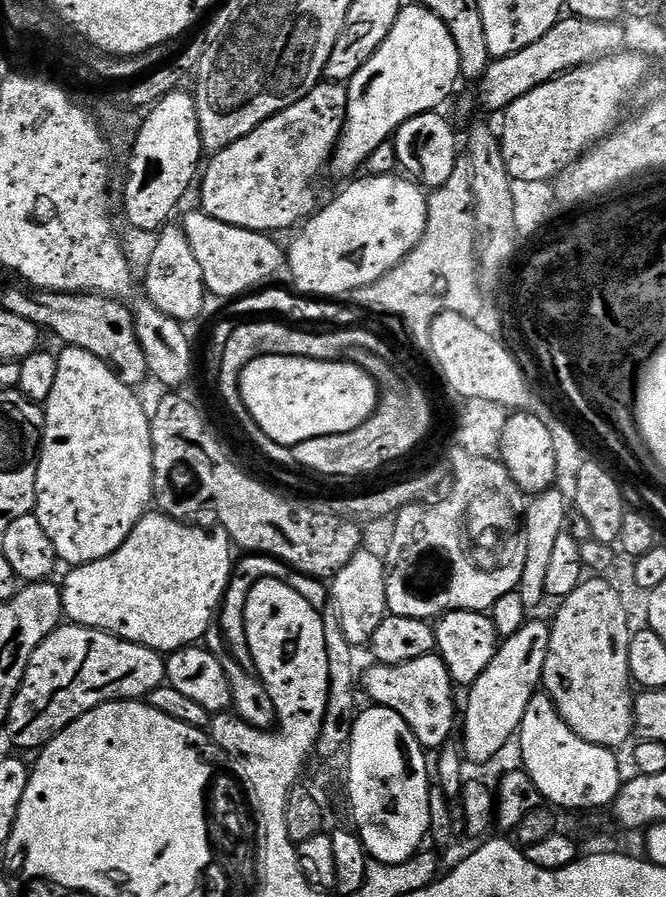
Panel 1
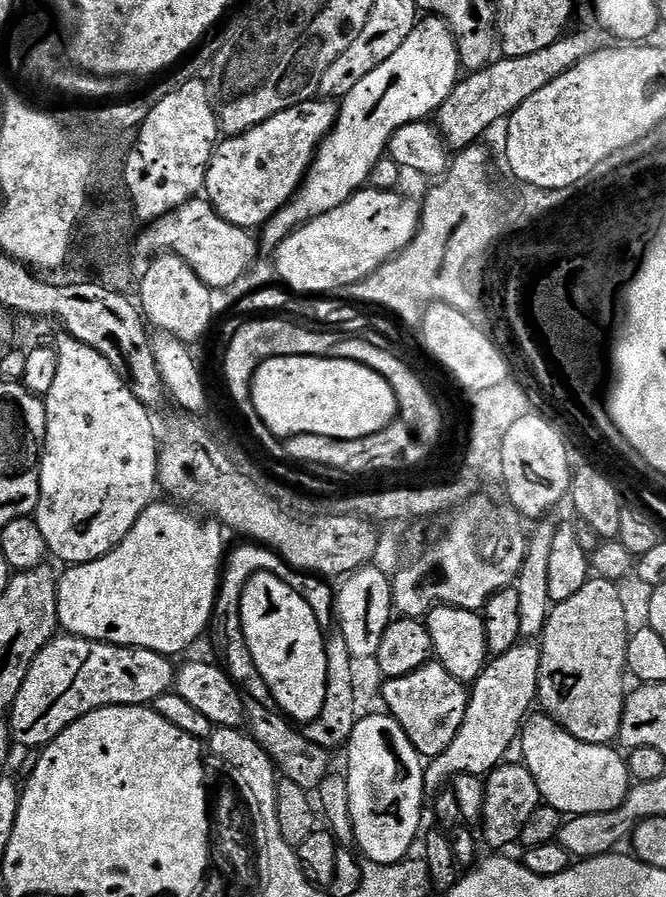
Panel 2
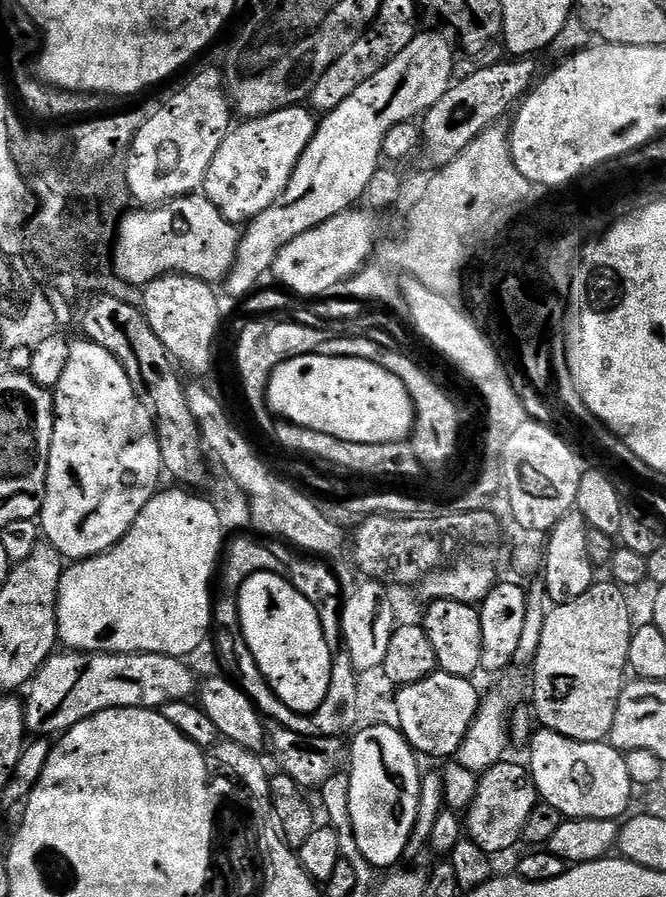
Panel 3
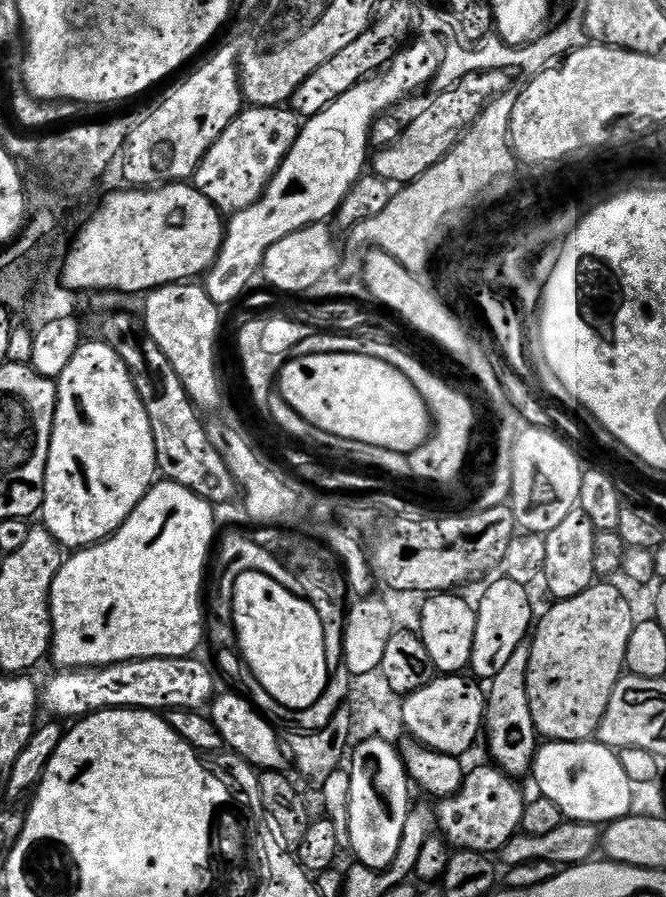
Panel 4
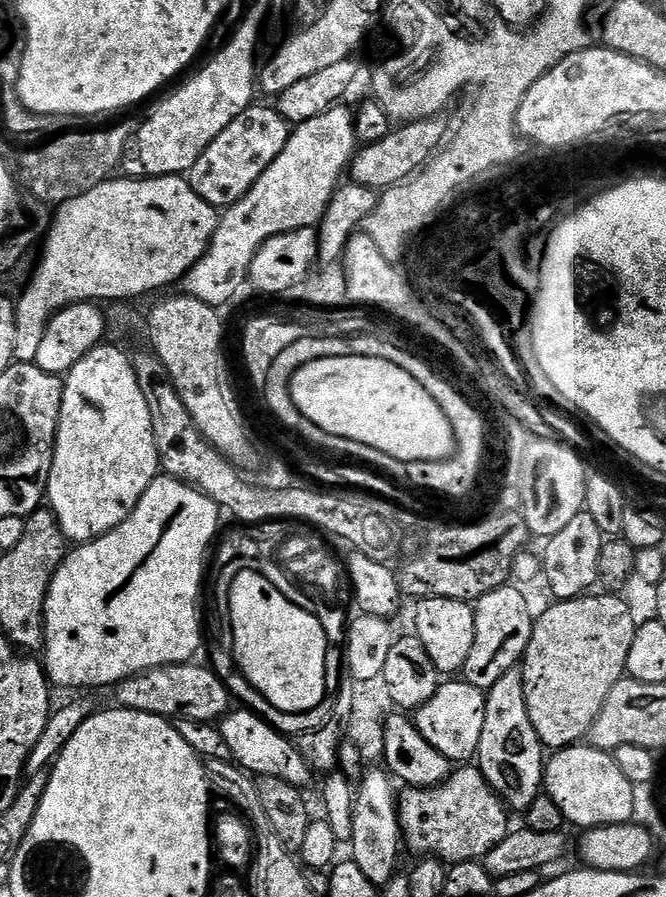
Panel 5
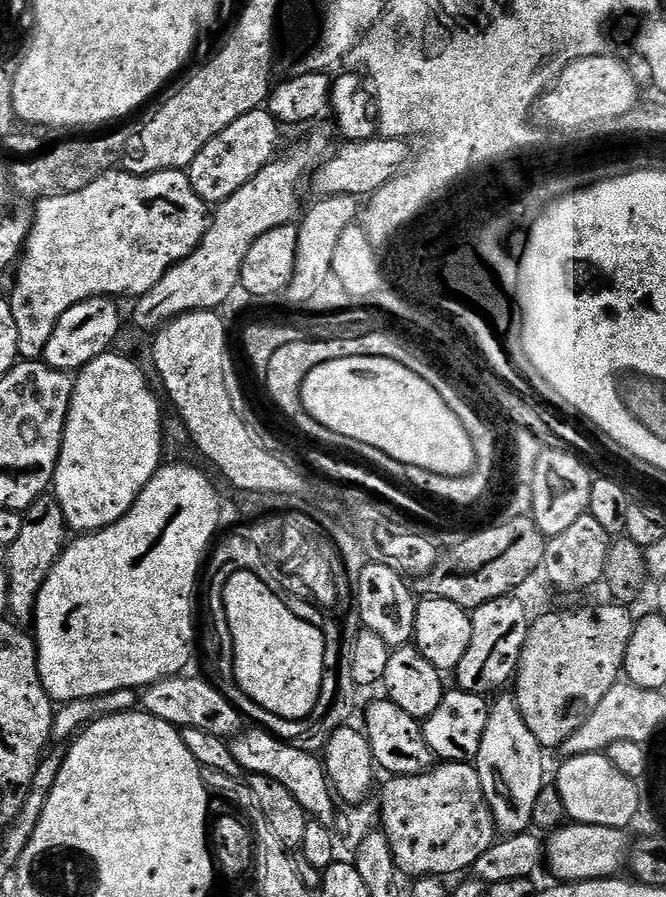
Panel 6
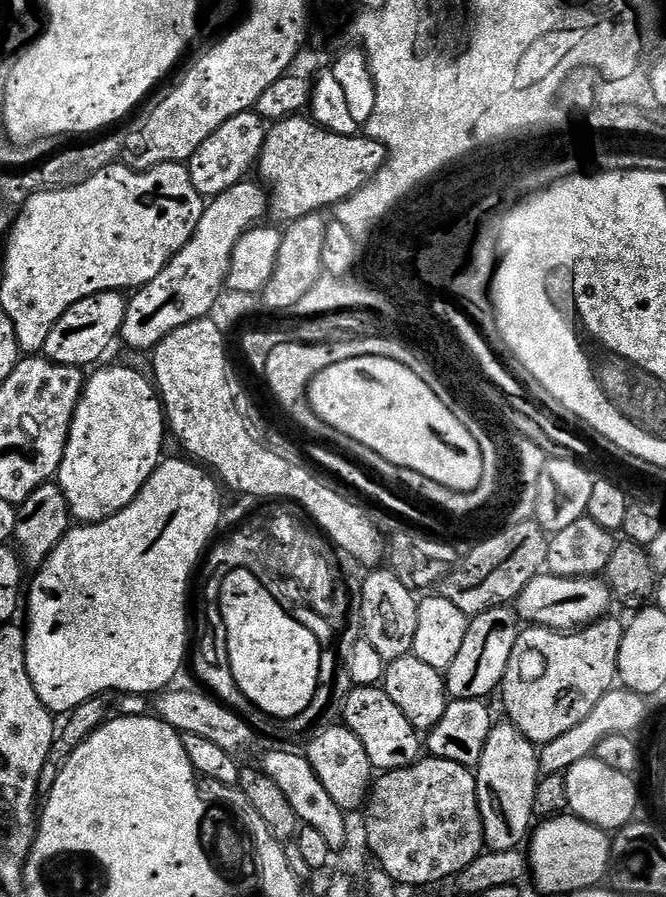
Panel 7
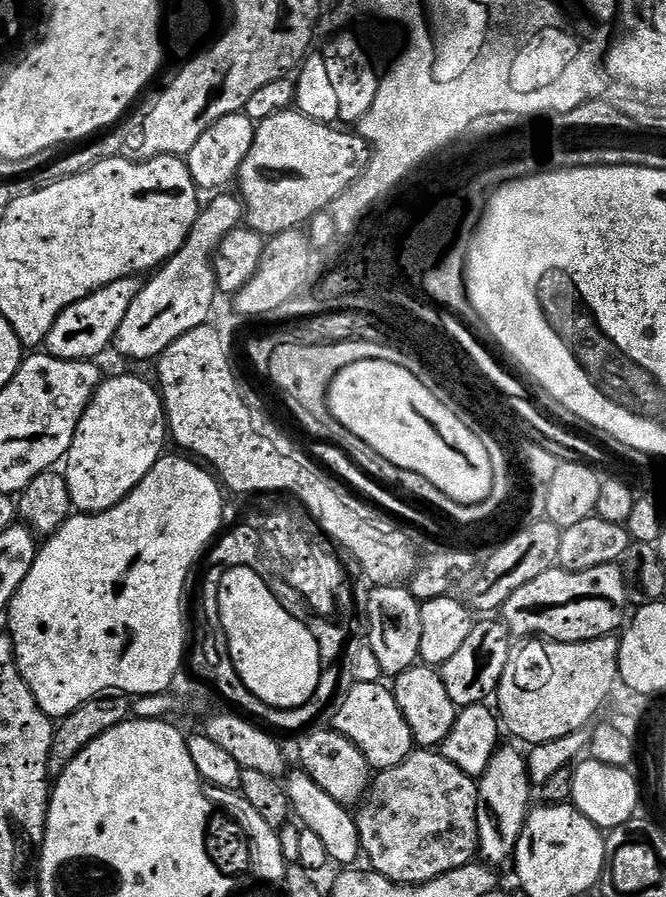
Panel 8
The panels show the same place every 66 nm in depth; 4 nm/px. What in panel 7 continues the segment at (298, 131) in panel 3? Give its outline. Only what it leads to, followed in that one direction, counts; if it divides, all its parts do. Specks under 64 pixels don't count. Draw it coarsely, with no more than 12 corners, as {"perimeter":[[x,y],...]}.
{"perimeter":[[255,110],[234,114],[186,162],[211,198],[257,167],[267,137]]}

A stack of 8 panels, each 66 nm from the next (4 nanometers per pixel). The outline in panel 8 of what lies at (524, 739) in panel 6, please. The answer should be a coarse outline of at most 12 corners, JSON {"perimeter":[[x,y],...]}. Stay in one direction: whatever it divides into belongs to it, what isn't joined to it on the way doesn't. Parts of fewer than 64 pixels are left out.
{"perimeter":[[507,744],[479,777],[477,853],[515,855],[530,811],[527,759]]}

